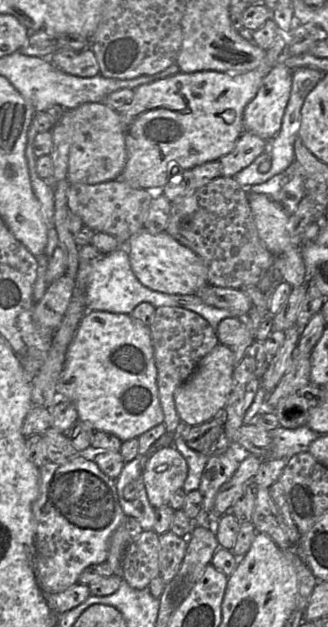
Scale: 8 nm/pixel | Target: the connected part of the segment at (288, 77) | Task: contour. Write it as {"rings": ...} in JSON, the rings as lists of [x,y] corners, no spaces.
{"rings":[[[278,62],[263,78],[256,96],[244,109],[244,130],[267,141],[279,132],[291,94],[293,71]]]}

